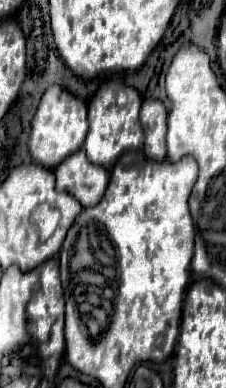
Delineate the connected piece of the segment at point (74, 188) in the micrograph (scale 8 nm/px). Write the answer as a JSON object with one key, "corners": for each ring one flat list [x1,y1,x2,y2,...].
{"corners":[[83,149,75,157,67,157,59,169,55,169,57,189,71,193,83,207,97,205,107,189,109,171,87,161]]}

